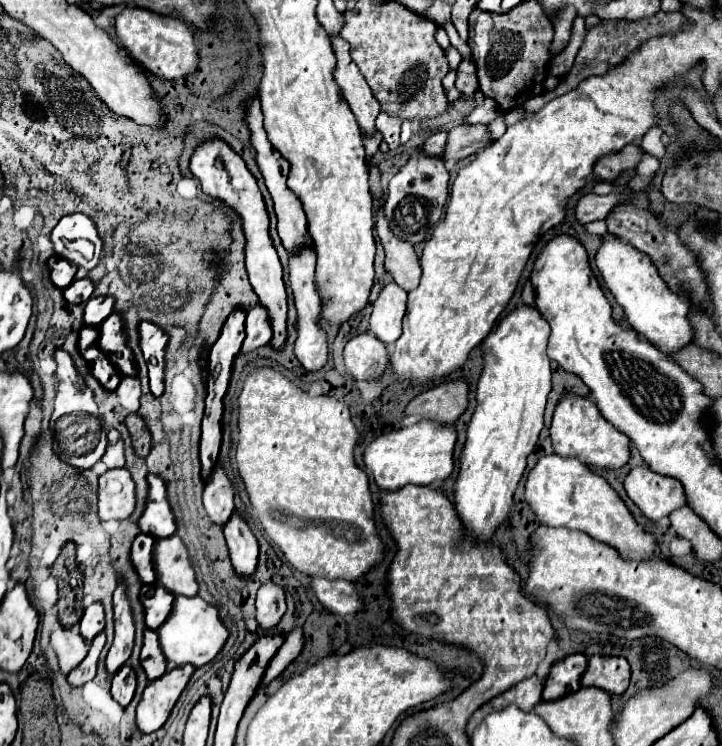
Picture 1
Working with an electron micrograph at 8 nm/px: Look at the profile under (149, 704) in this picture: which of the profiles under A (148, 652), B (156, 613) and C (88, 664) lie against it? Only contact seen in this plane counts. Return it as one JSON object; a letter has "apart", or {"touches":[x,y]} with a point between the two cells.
{"A":{"touches":[159,676]},"B":"apart","C":"apart"}

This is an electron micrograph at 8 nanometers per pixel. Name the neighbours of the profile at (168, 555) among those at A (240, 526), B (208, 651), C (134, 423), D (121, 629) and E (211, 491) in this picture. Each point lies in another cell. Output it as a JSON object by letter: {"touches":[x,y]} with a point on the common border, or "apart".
{"A":"apart","B":{"touches":[186,595]},"C":"apart","D":"apart","E":"apart"}

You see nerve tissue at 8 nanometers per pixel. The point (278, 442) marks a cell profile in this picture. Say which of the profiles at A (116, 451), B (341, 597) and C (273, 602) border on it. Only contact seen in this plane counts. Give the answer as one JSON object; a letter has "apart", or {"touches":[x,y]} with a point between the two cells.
{"A":"apart","B":{"touches":[332,578]},"C":"apart"}

